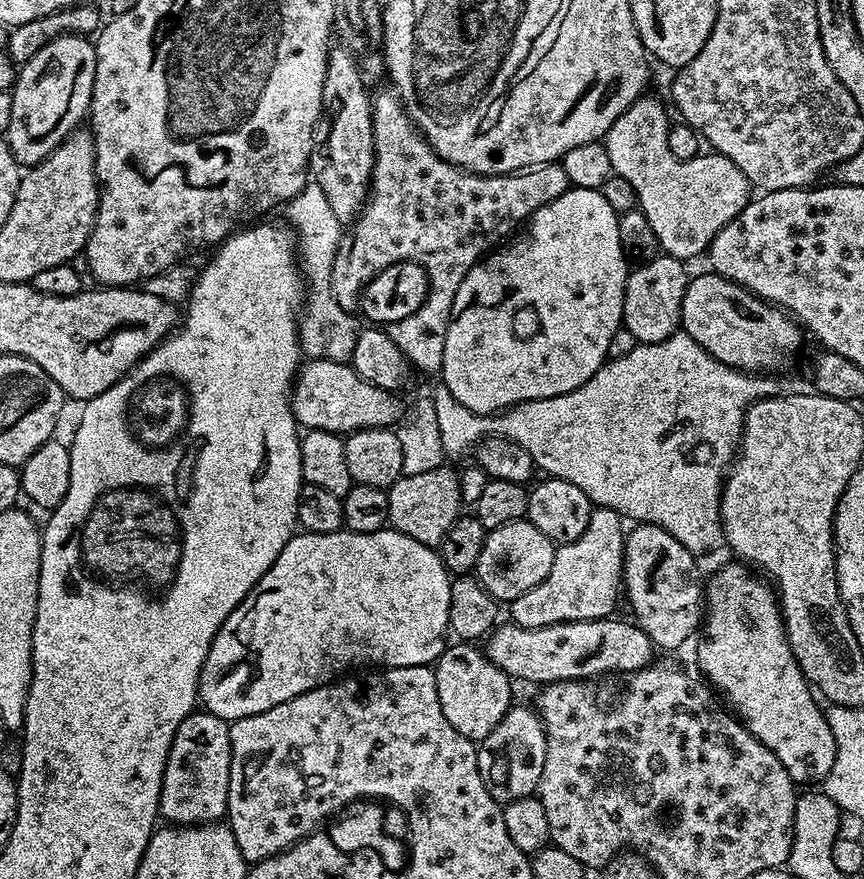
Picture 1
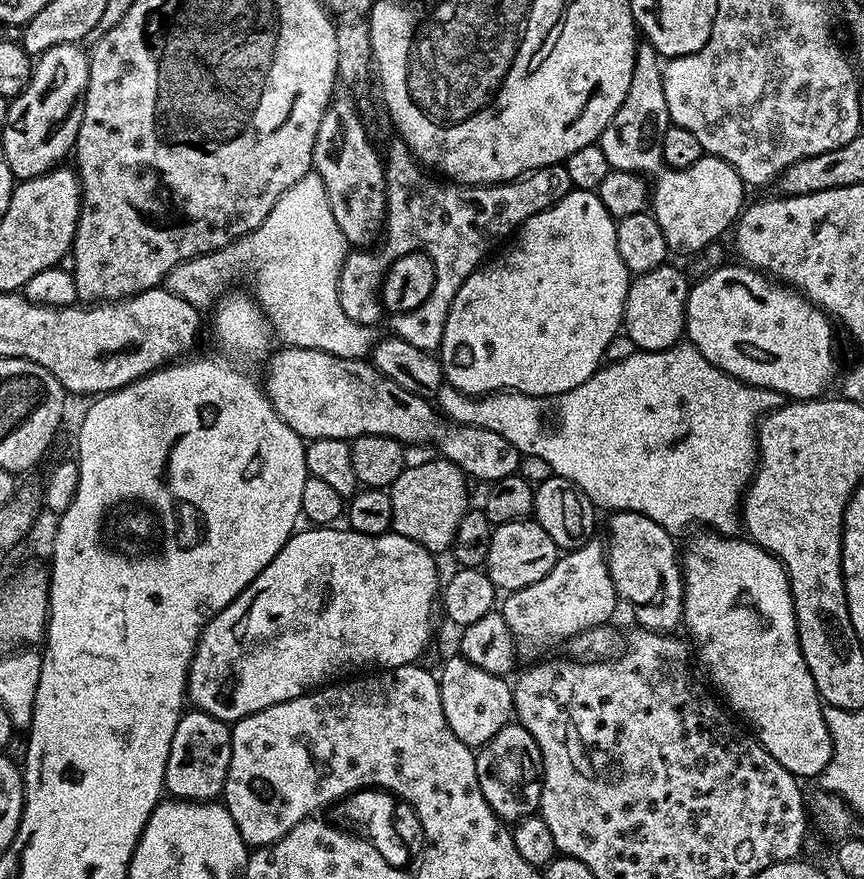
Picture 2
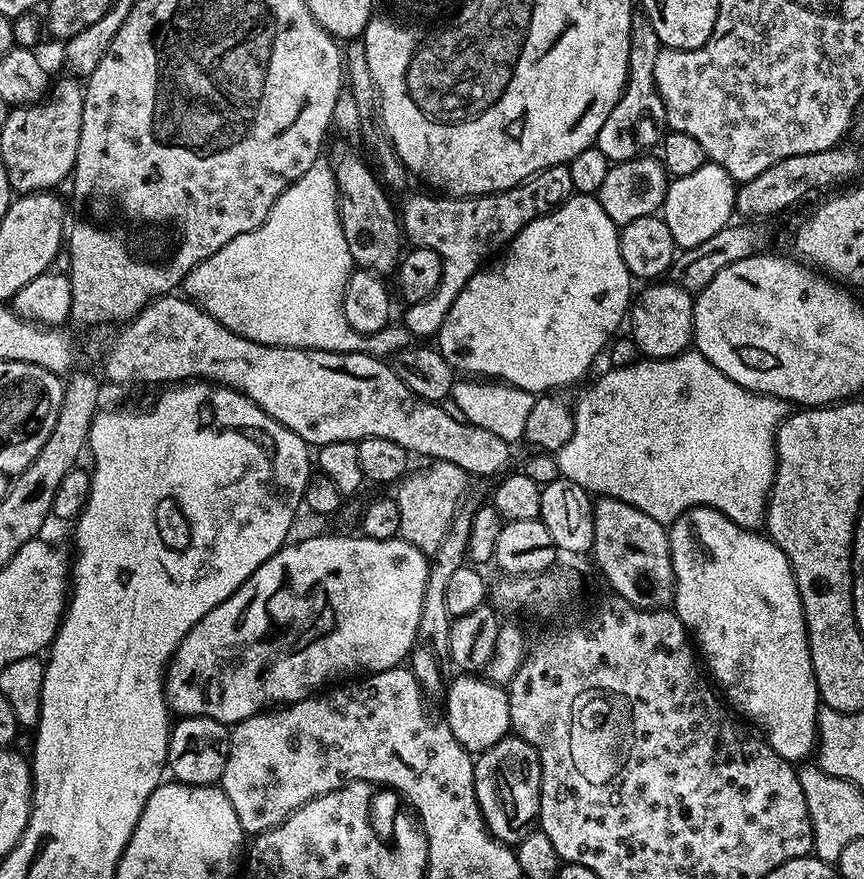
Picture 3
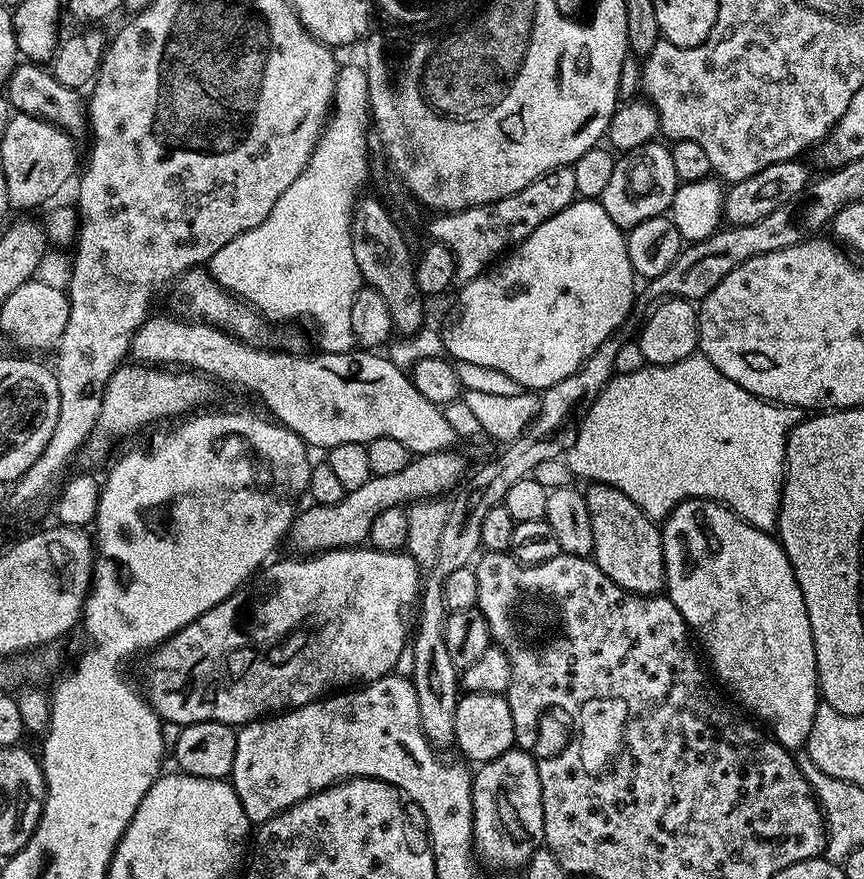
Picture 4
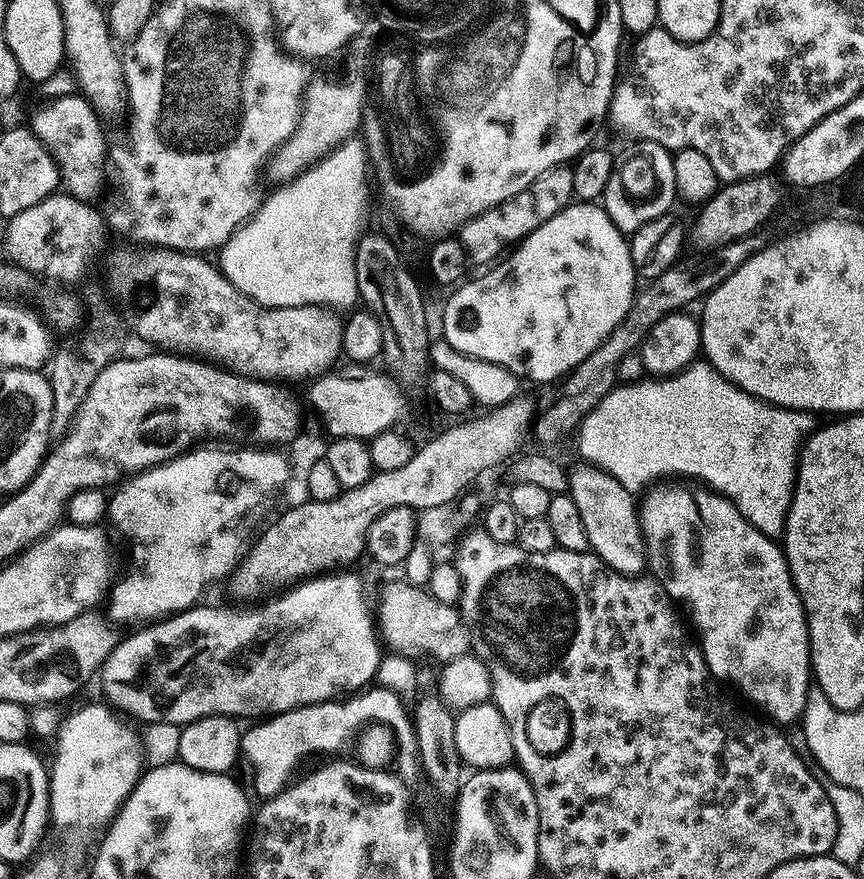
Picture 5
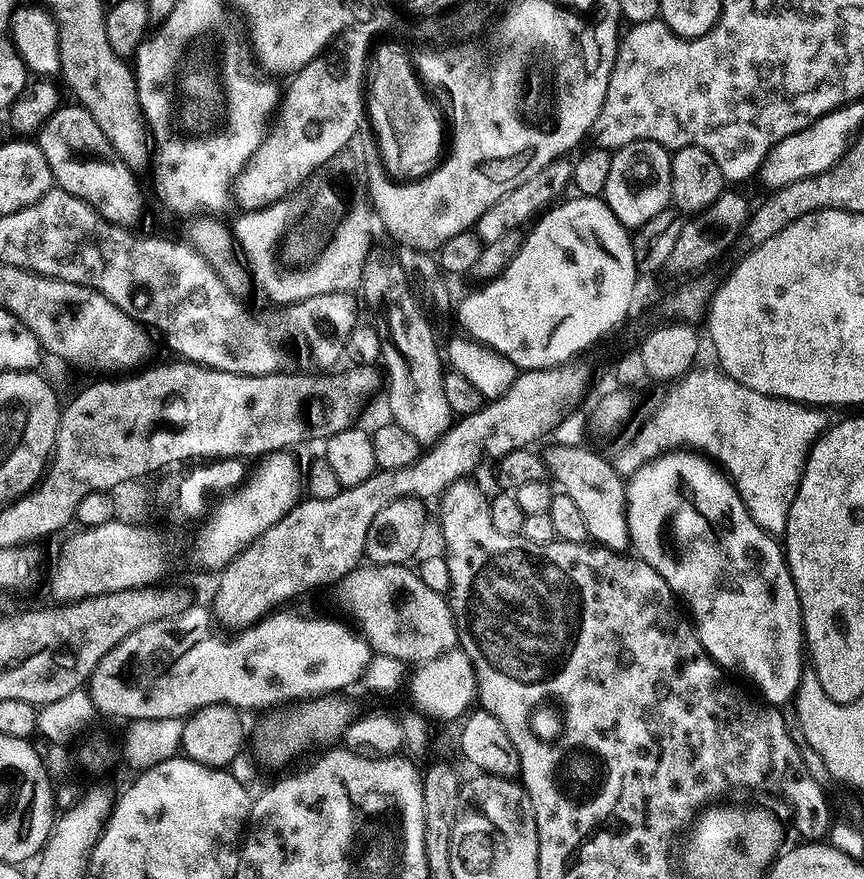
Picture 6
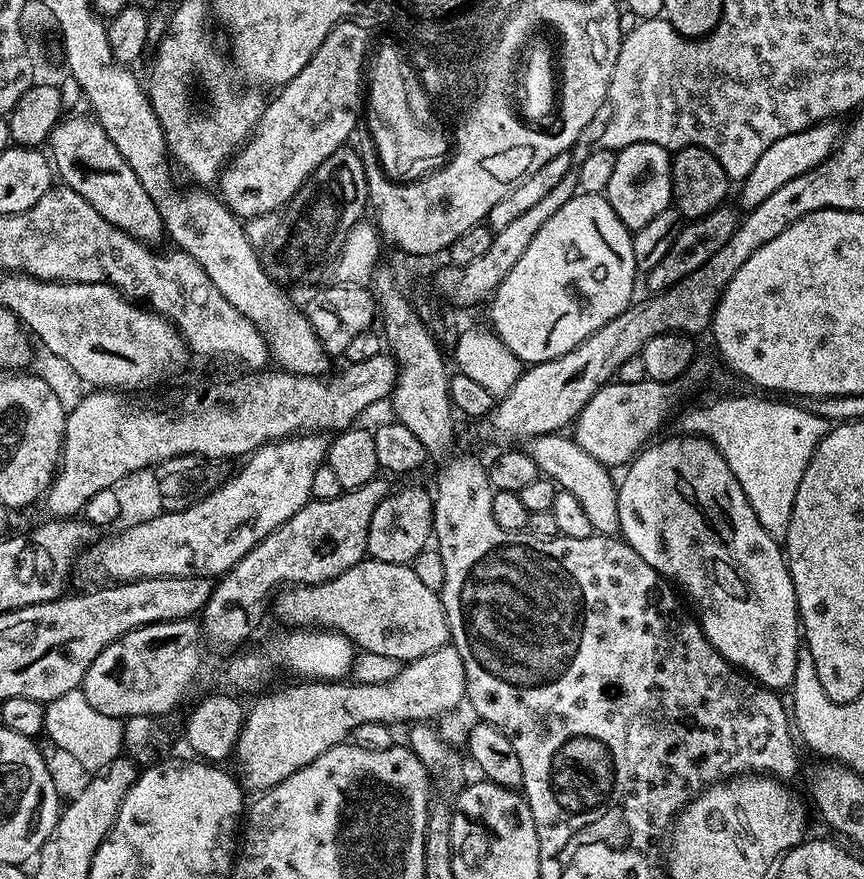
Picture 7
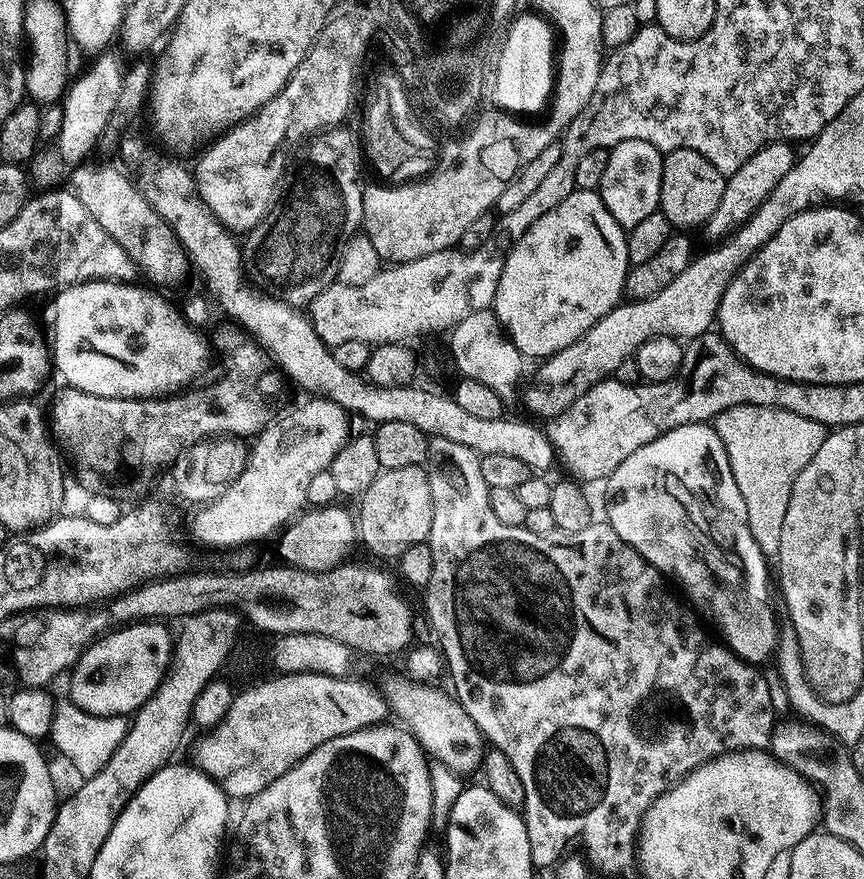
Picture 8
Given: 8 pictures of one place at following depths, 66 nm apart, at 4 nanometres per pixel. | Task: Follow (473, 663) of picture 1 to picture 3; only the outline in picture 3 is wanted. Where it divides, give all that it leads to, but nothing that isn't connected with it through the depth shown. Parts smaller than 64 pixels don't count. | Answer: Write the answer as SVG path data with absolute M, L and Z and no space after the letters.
M460 674L449 683L446 693L448 716L446 723L467 752L479 754L509 735L512 719L508 693L499 684L492 684L476 674Z

